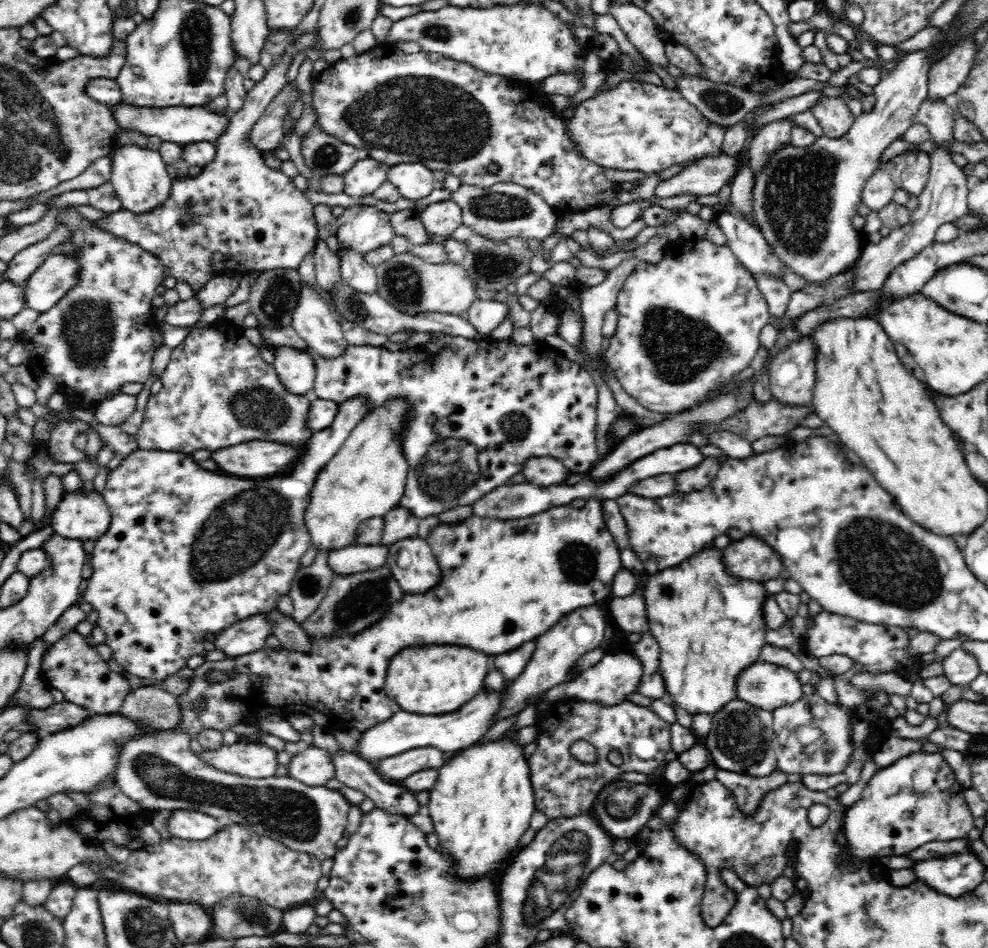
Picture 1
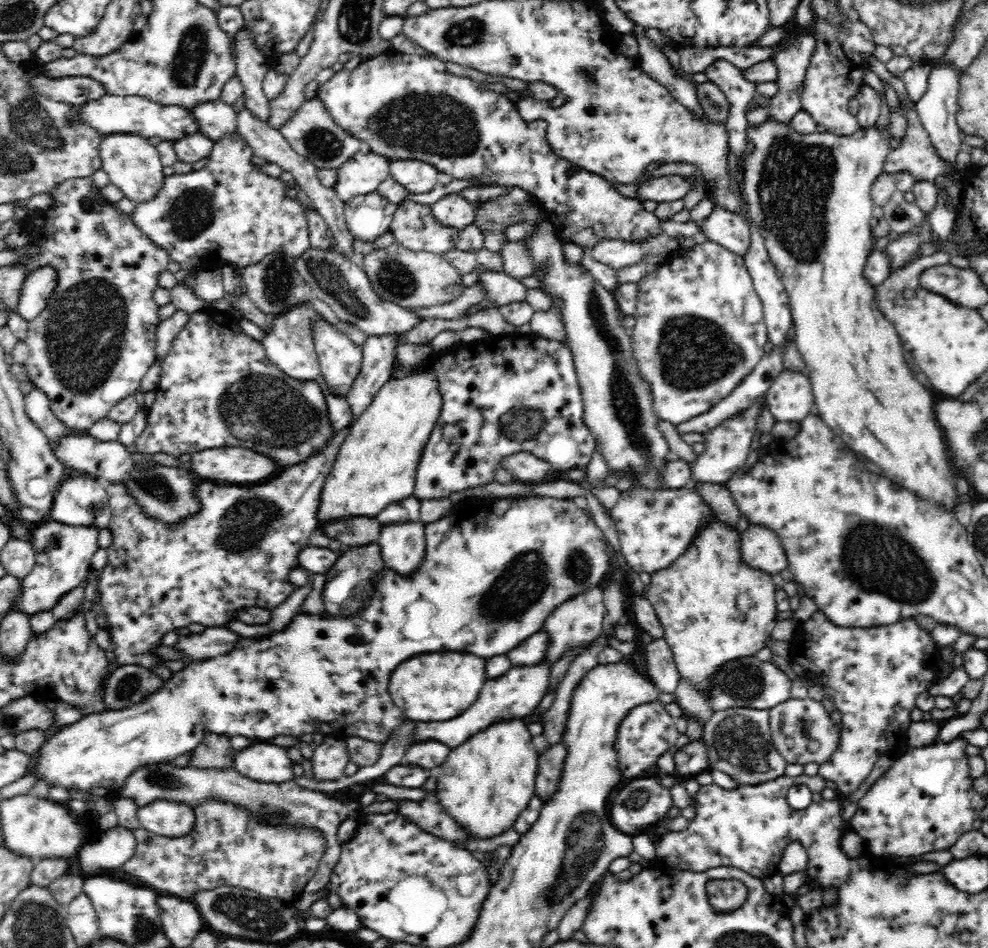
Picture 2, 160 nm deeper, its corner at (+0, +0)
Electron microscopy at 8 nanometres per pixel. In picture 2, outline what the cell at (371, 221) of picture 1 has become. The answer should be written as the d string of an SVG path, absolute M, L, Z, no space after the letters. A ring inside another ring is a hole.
M378 193L354 197L345 204L345 218L348 230L354 239L372 243L384 232L390 231L397 205Z

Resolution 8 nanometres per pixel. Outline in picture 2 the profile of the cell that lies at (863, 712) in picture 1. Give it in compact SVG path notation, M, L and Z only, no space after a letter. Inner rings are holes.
M820 610L797 624L789 643L790 663L800 665L805 677L823 689L824 698L832 699L834 710L842 715L838 746L820 765L818 775L836 782L835 791L839 797L848 797L862 788L861 784L882 755L893 754L906 744L908 728L913 724L911 712L918 708L919 695L929 692L930 686L935 685L944 672L941 647L934 641L931 631L922 628L916 616L886 626L846 628L834 625Z

